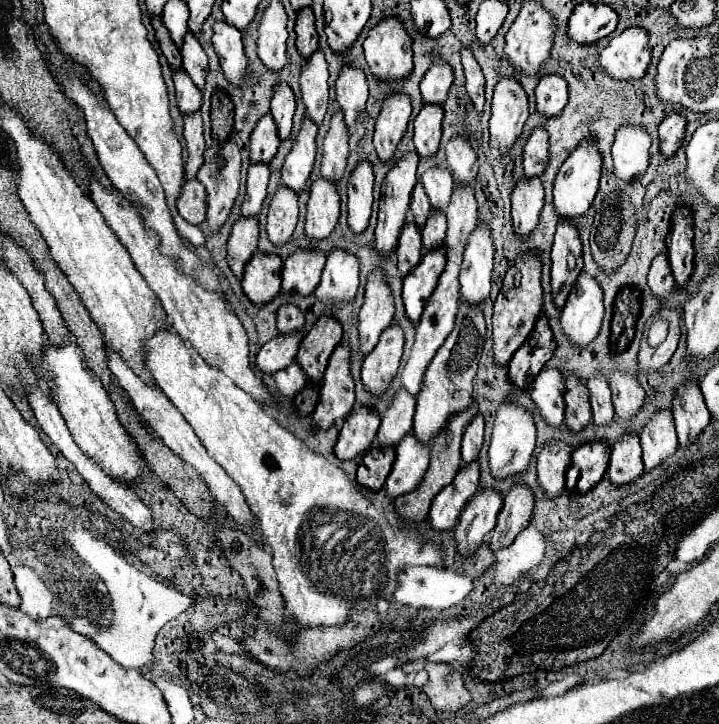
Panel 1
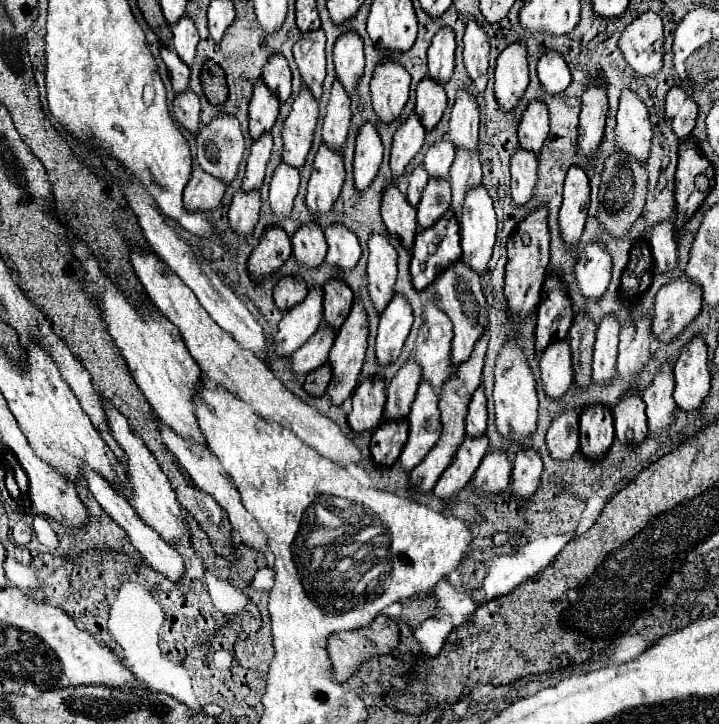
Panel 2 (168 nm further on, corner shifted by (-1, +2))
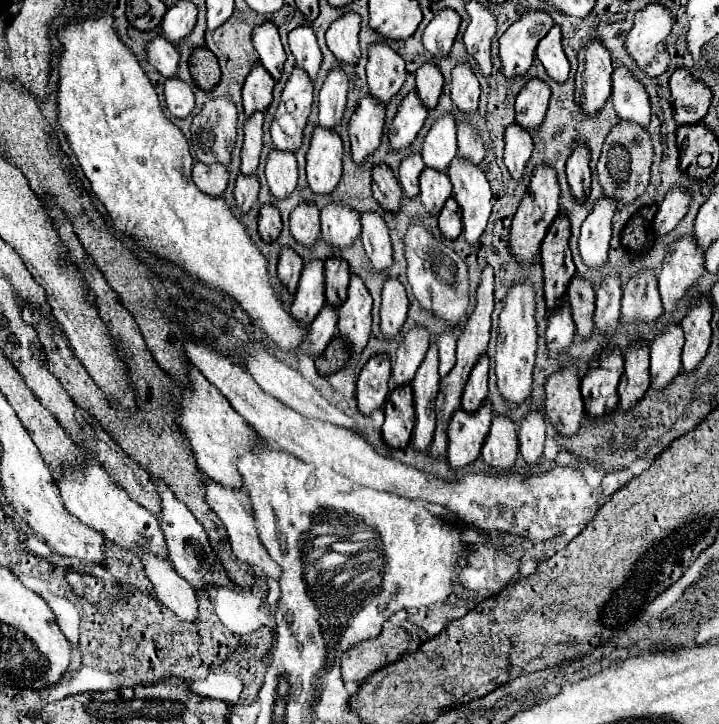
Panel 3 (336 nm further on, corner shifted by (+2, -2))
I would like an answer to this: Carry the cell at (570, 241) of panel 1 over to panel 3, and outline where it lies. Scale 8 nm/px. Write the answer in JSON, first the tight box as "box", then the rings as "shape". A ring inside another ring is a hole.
{"box":[567,142,591,200],"shape":[[[579,142],[573,148],[573,154],[567,160],[567,180],[571,186],[571,192],[577,200],[585,200],[591,186],[591,168],[589,168],[589,148],[587,144]]]}

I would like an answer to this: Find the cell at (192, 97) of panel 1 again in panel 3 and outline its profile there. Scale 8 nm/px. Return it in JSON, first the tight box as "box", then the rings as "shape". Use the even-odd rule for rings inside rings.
{"box":[147,36,179,78],"shape":[[[157,36],[147,42],[147,62],[165,78],[175,76],[177,72],[177,62],[179,62],[179,52],[177,48],[167,42],[167,38]]]}

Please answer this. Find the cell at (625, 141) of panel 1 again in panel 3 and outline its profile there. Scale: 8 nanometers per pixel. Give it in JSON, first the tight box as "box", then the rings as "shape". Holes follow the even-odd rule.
{"box":[611,66,649,128],"shape":[[[625,66],[615,68],[611,76],[611,102],[619,118],[637,122],[643,128],[649,124],[649,94],[641,80],[637,80]]]}

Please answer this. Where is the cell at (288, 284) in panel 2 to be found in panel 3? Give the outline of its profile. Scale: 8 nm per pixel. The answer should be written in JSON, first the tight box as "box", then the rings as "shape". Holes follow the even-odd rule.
{"box":[277,248,303,292],"shape":[[[283,248],[277,272],[279,272],[279,278],[287,286],[289,292],[297,290],[301,270],[303,270],[303,258],[299,254],[295,254],[291,248]]]}

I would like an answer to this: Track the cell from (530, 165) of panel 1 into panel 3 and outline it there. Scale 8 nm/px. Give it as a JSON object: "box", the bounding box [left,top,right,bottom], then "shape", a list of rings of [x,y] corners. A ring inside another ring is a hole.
{"box":[515,78,551,130],"shape":[[[539,78],[527,80],[515,98],[517,124],[527,130],[537,128],[545,118],[549,96],[551,96],[551,90],[543,80]]]}

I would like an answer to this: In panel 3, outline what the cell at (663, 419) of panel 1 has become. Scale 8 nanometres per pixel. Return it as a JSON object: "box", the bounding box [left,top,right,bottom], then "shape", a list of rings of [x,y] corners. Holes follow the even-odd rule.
{"box":[651,324,683,390],"shape":[[[671,324],[663,328],[651,344],[651,386],[655,390],[665,388],[681,370],[683,352],[683,328]]]}

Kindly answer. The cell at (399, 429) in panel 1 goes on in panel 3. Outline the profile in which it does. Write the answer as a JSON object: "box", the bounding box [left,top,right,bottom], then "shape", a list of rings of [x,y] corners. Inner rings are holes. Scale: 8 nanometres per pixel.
{"box":[393,326,429,386],"shape":[[[413,326],[397,348],[393,364],[393,382],[395,386],[409,384],[421,366],[425,352],[429,348],[429,330],[425,326]]]}

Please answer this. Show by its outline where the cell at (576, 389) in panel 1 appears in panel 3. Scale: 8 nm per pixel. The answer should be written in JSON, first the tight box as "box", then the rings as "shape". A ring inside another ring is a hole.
{"box":[567,276,595,338],"shape":[[[573,276],[571,284],[567,288],[567,296],[571,302],[573,320],[577,324],[577,334],[583,338],[589,338],[591,330],[595,328],[595,322],[593,322],[595,290],[591,288],[591,282],[583,280],[579,276]]]}

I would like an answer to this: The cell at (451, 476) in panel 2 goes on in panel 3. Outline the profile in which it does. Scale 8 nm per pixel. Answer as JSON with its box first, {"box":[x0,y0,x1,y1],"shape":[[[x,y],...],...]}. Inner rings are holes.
{"box":[447,400,493,470],"shape":[[[487,400],[483,402],[483,408],[475,412],[475,416],[467,416],[463,408],[455,412],[455,416],[451,418],[451,424],[447,426],[447,438],[449,438],[447,458],[453,470],[463,468],[465,464],[473,462],[481,454],[481,446],[489,432],[491,418],[493,418],[493,412]]]}

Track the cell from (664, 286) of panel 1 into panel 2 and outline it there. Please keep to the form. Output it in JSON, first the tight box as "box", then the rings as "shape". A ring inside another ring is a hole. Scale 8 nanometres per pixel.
{"box":[650,222,678,274],"shape":[[[662,222],[662,224],[656,224],[652,228],[650,248],[652,248],[656,272],[664,274],[664,272],[670,272],[678,266],[678,256],[676,256],[678,244],[676,244],[672,222]]]}

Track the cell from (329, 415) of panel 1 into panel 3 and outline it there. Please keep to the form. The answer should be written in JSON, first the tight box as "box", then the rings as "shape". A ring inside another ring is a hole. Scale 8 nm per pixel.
{"box":[339,274,371,354],"shape":[[[351,274],[347,300],[339,306],[339,332],[351,344],[351,352],[359,354],[371,332],[371,294],[363,280]]]}

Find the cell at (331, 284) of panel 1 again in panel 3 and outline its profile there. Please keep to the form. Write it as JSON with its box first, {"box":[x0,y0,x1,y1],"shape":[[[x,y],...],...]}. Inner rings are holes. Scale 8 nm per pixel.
{"box":[321,204,361,248],"shape":[[[327,204],[321,210],[321,234],[323,238],[339,248],[353,244],[361,232],[361,216],[347,208],[347,204]]]}

